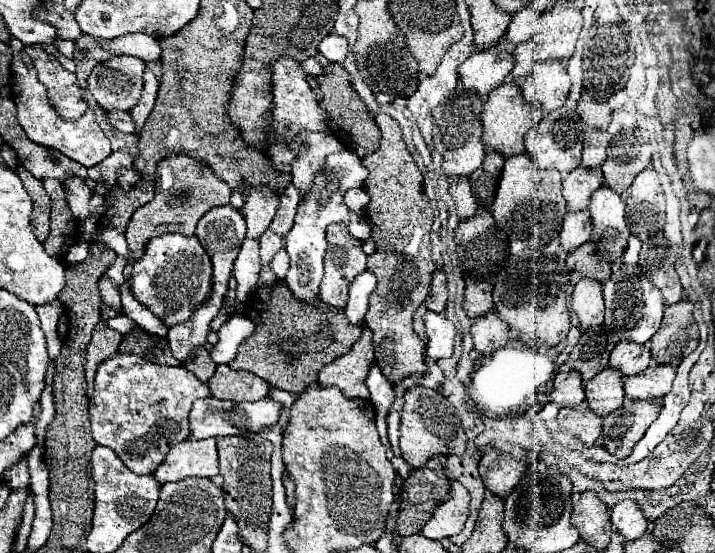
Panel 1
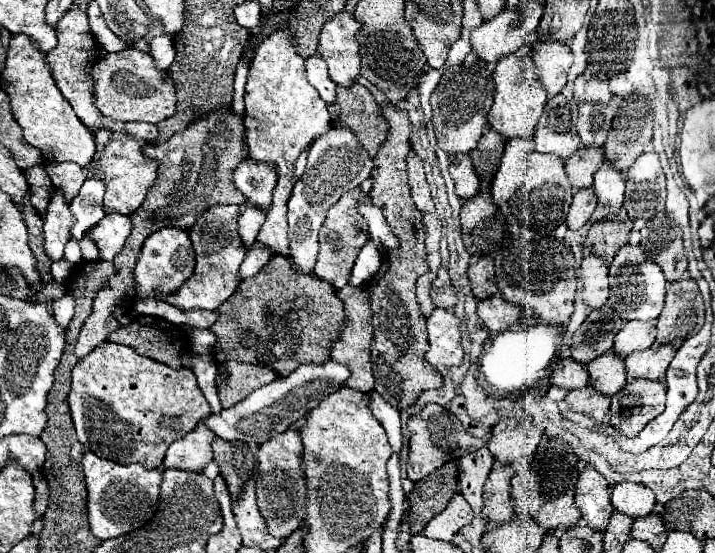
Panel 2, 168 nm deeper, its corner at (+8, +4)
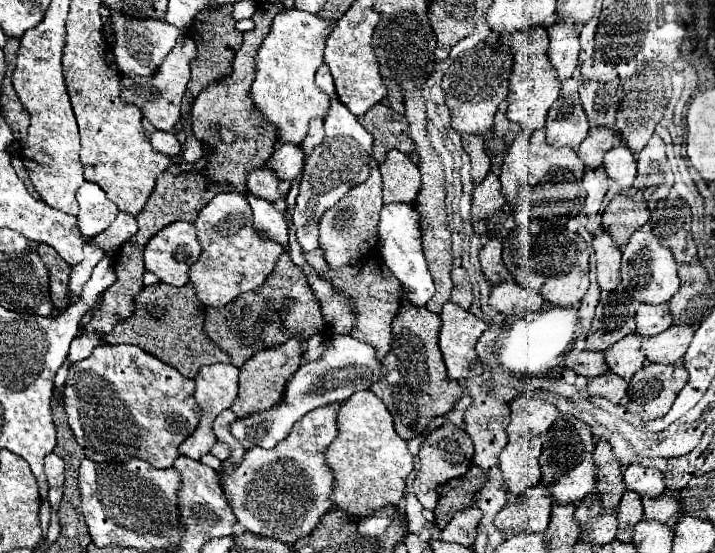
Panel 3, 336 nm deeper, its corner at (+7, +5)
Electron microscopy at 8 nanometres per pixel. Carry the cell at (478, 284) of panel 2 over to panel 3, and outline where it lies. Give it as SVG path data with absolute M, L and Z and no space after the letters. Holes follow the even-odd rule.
M490 239L482 247L478 257L480 257L480 263L482 263L484 275L492 285L498 285L498 283L502 283L510 277L506 265L502 261L502 241L500 239Z

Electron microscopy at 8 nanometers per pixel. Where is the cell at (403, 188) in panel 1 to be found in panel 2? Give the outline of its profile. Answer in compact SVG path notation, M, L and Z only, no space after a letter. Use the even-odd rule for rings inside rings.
M391 104L381 106L383 116L389 124L389 134L385 144L381 144L377 156L373 158L375 168L371 170L373 190L369 192L371 202L383 210L389 228L397 236L399 244L393 250L383 252L383 262L379 272L375 274L369 300L371 300L371 322L373 322L373 346L371 346L371 362L375 372L375 390L397 410L413 404L419 392L427 388L439 388L443 376L429 366L425 360L427 334L425 334L425 318L421 316L417 298L415 298L415 282L429 266L425 266L425 224L421 222L421 210L417 210L411 190L407 184L407 166L405 158L411 150L409 134L411 124L407 112L393 108Z

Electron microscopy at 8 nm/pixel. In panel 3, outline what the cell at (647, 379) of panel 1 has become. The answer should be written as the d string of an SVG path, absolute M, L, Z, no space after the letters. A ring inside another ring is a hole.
M672 325L670 329L662 331L660 335L648 337L642 343L642 351L652 363L676 365L682 361L690 341L694 337L694 329L686 325Z

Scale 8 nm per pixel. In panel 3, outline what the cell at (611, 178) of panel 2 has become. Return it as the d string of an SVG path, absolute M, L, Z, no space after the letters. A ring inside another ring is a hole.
M620 141L618 145L614 145L614 149L606 153L604 169L610 179L620 183L622 187L628 187L628 183L634 181L636 175L636 157L630 147Z

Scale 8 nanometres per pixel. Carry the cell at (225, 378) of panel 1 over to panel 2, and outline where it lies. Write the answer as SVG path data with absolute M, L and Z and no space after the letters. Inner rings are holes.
M223 362L221 366L229 370L229 382L225 382L225 386L219 390L219 400L223 408L233 406L235 402L249 396L253 390L277 378L273 370L263 368L263 366L253 366L253 364L243 364L243 362Z

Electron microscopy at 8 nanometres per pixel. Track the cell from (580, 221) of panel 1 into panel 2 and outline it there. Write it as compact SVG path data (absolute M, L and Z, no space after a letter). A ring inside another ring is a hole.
M583 188L577 190L573 194L573 202L569 206L569 214L567 214L567 228L569 230L579 230L581 226L587 224L587 220L591 218L593 210L597 206L593 188Z

